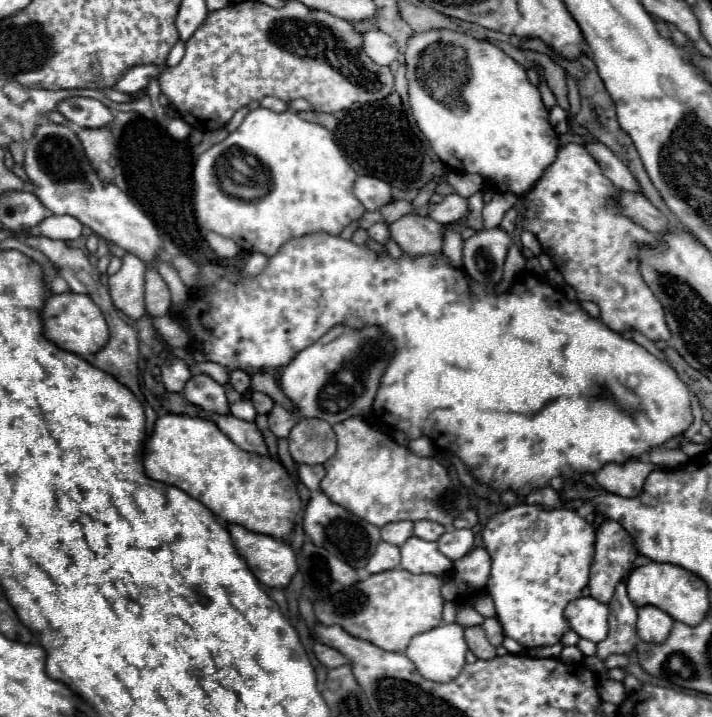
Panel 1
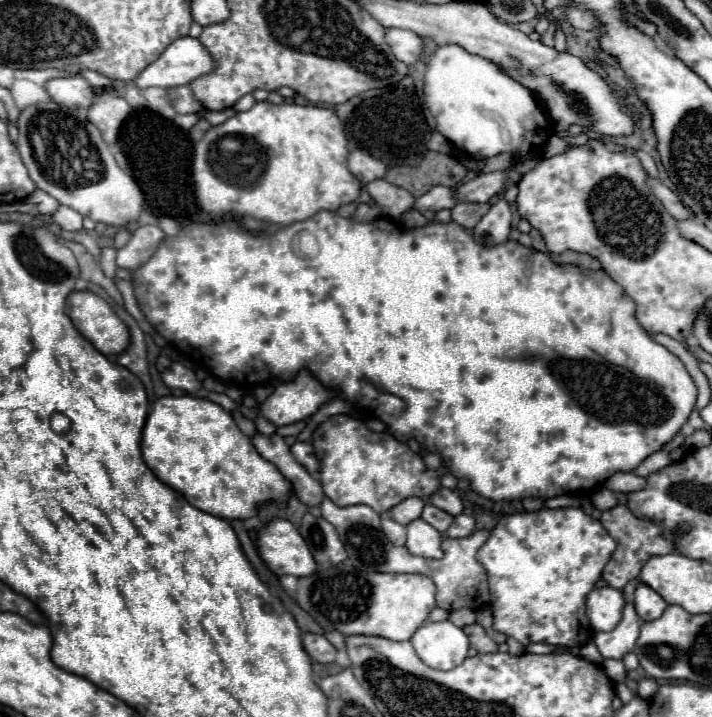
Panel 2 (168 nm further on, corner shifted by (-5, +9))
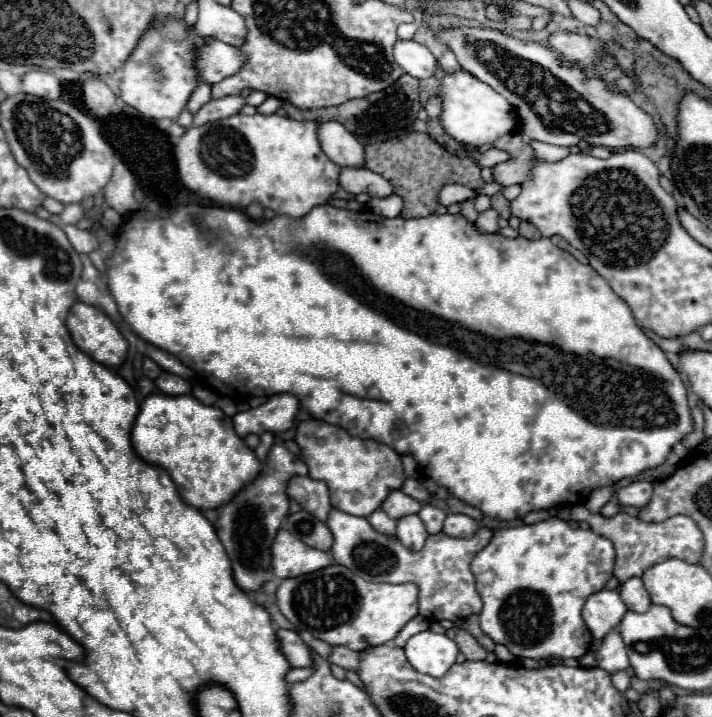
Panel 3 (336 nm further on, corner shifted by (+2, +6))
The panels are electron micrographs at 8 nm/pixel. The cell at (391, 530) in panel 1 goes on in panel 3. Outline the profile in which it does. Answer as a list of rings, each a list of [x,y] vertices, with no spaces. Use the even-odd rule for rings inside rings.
[[[391,490],[391,494],[383,500],[381,508],[393,518],[393,520],[399,520],[407,514],[417,514],[421,510],[421,502],[417,502],[415,498],[403,494],[401,490]]]

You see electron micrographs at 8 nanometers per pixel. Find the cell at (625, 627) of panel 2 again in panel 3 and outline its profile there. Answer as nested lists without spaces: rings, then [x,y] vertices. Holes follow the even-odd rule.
[[[609,632],[599,650],[597,650],[597,662],[599,662],[599,668],[603,668],[605,672],[609,674],[615,674],[615,672],[621,672],[625,668],[629,668],[629,658],[627,658],[627,650],[623,646],[623,640],[619,636],[619,632]]]

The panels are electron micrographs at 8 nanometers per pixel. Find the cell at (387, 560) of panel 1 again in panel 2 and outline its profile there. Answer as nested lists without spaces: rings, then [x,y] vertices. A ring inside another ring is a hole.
[[[384,519],[382,521],[382,529],[384,529],[384,535],[390,539],[390,543],[402,547],[406,543],[406,527],[392,521],[392,519]]]

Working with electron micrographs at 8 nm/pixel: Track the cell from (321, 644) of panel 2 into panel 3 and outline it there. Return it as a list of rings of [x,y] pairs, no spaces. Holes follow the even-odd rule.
[[[277,630],[277,640],[279,640],[279,650],[285,654],[289,664],[293,668],[305,668],[311,666],[311,648],[299,638],[295,630]]]

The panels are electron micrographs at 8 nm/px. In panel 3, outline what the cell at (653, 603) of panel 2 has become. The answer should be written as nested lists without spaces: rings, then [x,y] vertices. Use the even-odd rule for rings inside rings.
[[[629,578],[625,584],[619,586],[619,594],[621,594],[621,598],[629,610],[643,612],[651,606],[649,594],[647,594],[641,578]]]

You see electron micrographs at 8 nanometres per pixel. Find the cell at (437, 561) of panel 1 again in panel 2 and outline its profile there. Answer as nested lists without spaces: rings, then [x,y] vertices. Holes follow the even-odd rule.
[[[416,519],[406,529],[408,529],[406,549],[412,555],[420,555],[420,557],[428,557],[428,559],[442,559],[444,535],[440,531],[436,531],[432,525],[428,525],[422,519]]]

